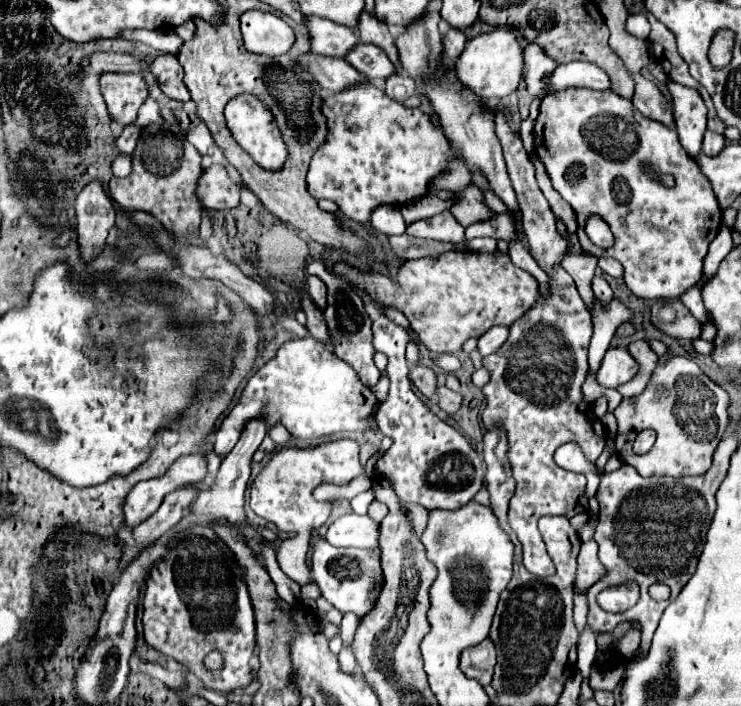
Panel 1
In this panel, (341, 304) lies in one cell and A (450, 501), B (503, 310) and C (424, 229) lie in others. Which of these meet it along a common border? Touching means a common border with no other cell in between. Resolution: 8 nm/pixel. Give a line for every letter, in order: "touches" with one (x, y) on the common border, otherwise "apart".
A: touches (373, 337)
B: touches (347, 276)
C: apart

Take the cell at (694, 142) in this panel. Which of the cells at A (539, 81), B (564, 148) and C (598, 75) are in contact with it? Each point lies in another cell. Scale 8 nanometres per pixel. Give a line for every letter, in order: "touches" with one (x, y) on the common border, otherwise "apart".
A: apart
B: touches (682, 145)
C: apart

